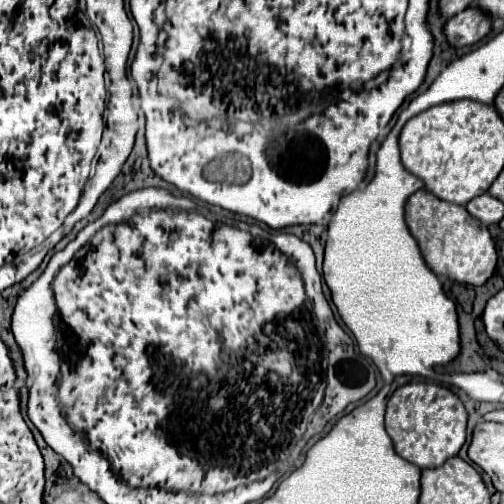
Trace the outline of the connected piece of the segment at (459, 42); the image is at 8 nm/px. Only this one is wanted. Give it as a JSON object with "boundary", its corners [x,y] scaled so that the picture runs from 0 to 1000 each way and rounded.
{"boundary":[[[933,12],[881,48],[881,71],[897,95],[917,95],[952,83],[972,63],[972,56],[976,40],[960,32],[960,24],[952,24],[944,12]]]}

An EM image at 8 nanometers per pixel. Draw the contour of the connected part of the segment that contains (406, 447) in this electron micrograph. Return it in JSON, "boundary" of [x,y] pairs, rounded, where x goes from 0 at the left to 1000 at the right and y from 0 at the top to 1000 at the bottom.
{"boundary":[[[802,762],[770,790],[766,857],[802,913],[825,921],[829,929],[865,929],[905,905],[925,877],[925,810],[913,790],[877,762]]]}

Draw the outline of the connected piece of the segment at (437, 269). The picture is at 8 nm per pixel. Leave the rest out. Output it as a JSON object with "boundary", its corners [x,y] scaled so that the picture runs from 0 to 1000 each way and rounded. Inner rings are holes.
{"boundary":[[[829,377],[806,397],[802,429],[813,464],[833,488],[841,520],[865,548],[885,548],[933,567],[956,567],[980,544],[988,516],[984,484],[968,452],[952,448],[921,409],[881,401],[845,377]]]}

